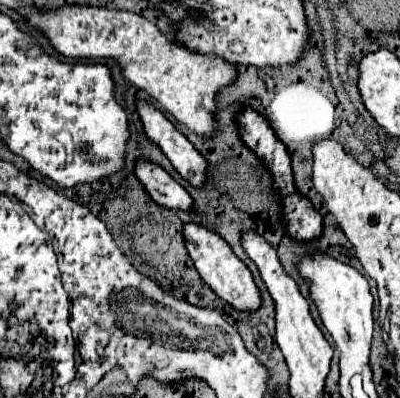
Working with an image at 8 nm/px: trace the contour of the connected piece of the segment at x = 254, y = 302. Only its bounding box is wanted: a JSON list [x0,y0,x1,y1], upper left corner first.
[184,224,262,312]

